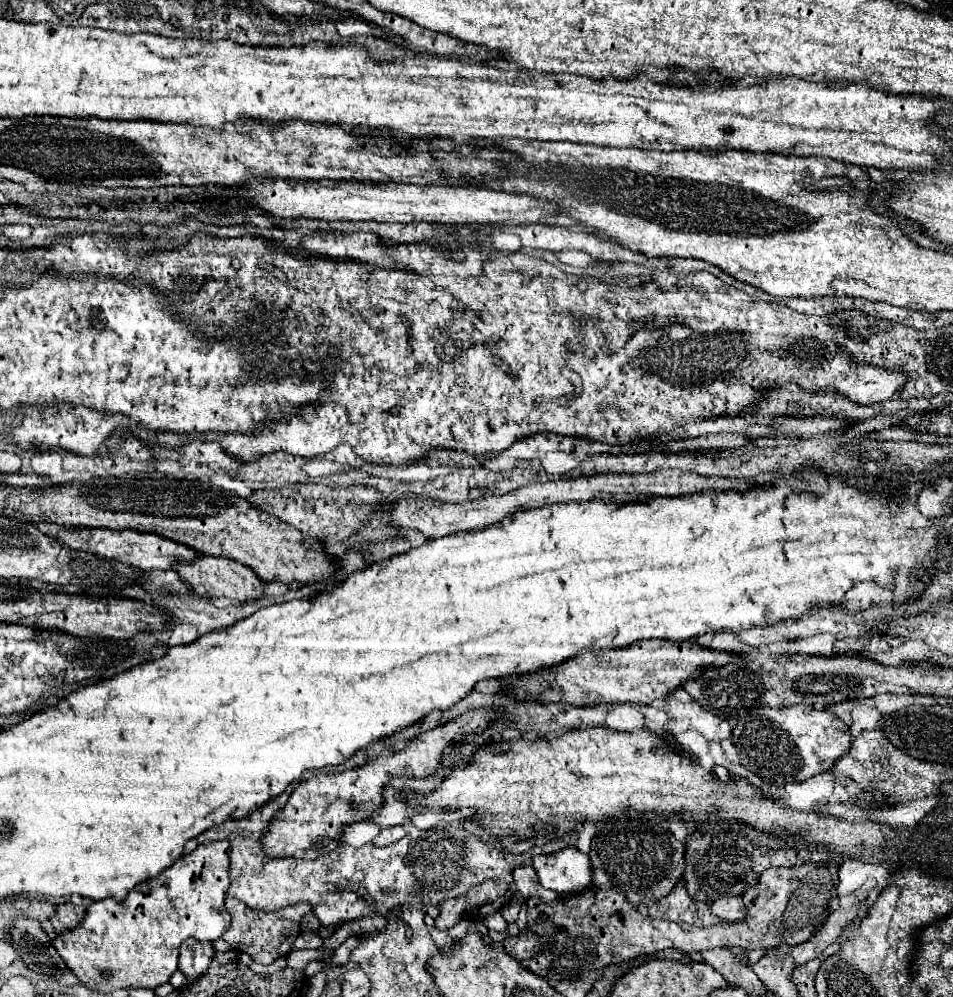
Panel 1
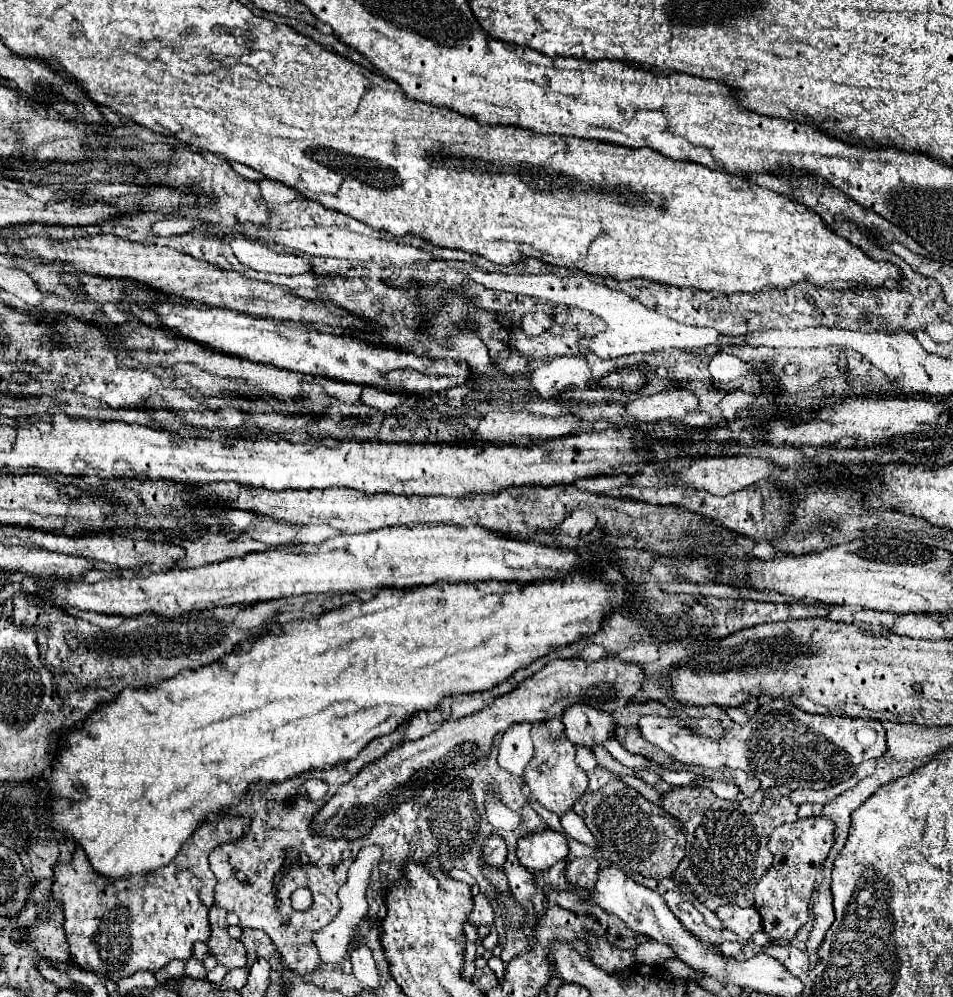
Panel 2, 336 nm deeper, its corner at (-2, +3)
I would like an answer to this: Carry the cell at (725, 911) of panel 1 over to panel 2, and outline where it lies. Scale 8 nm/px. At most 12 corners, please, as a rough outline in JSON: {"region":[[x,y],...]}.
{"region":[[723,905],[715,913],[745,941],[761,929],[753,907]]}

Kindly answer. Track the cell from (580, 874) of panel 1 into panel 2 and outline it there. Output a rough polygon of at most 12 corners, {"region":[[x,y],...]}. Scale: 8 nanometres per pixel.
{"region":[[553,829],[517,841],[517,859],[545,871],[567,855],[567,837]]}

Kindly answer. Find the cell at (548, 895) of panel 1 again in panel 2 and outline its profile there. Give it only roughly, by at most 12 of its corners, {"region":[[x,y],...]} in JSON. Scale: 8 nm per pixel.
{"region":[[499,835],[483,843],[483,861],[503,869],[507,847]]}

